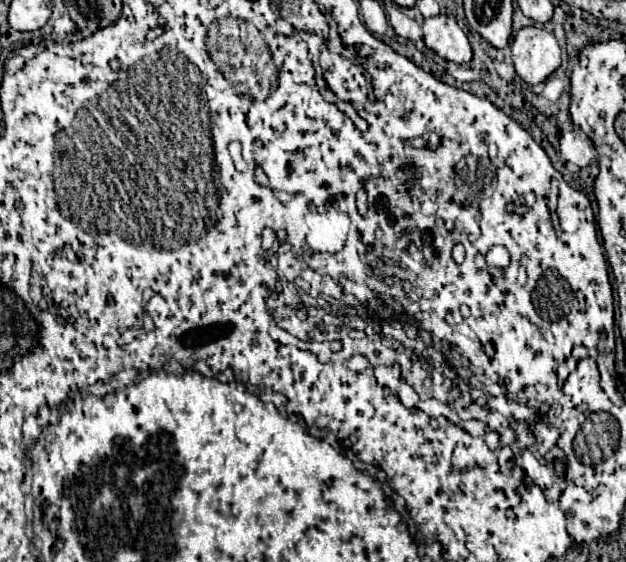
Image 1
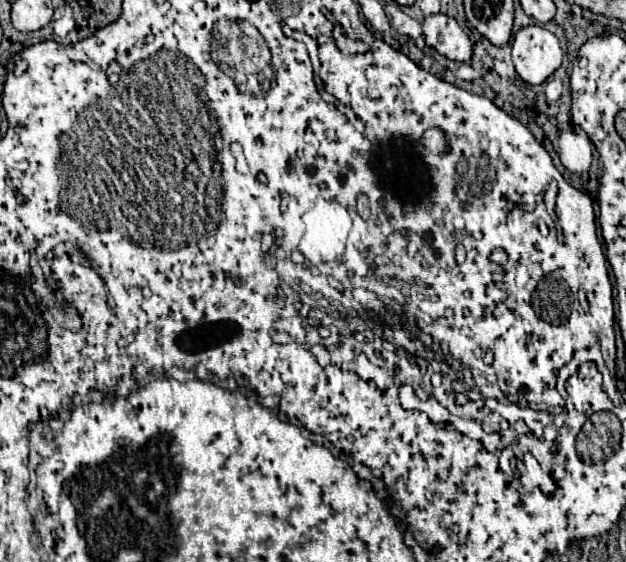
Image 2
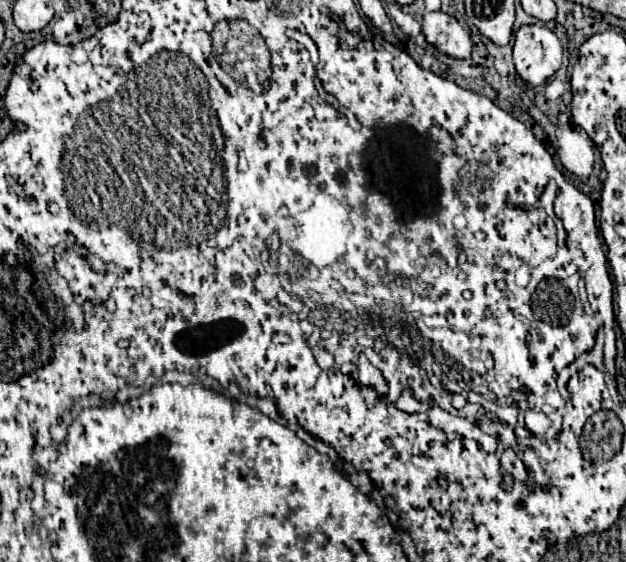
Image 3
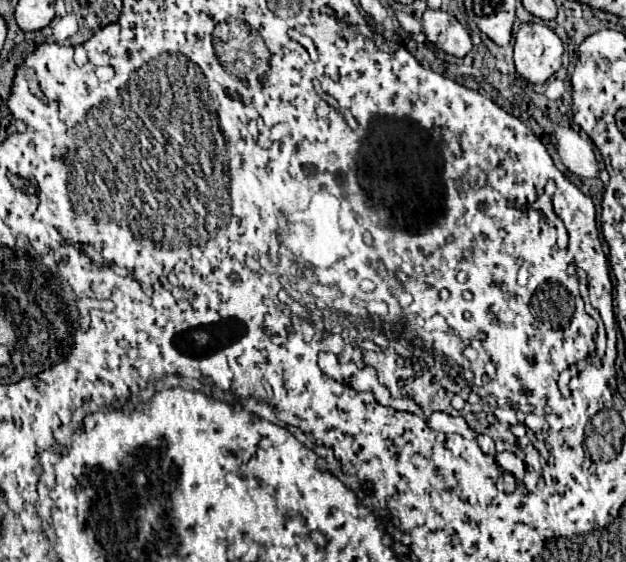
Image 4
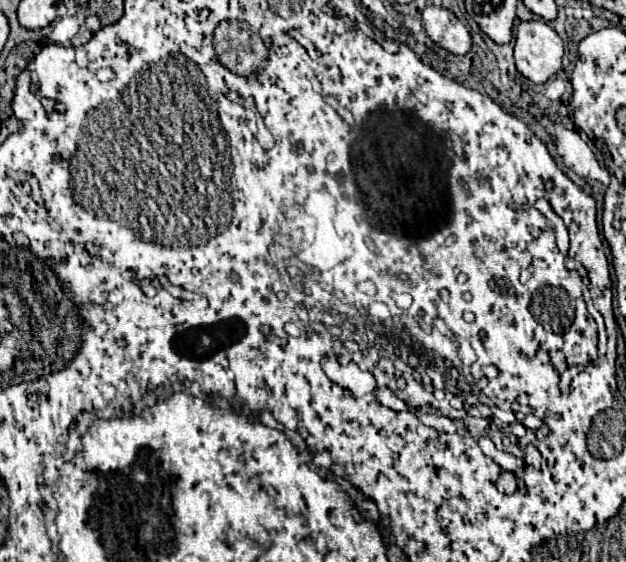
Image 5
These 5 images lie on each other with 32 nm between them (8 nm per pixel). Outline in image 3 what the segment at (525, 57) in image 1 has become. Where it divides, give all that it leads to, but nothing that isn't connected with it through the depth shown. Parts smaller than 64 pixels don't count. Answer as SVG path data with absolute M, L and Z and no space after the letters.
M522 26L514 34L514 66L524 82L544 84L560 64L562 44L546 26Z

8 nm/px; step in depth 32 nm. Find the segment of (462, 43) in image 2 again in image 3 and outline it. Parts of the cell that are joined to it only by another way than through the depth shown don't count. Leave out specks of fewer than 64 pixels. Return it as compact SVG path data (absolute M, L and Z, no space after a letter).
M444 12L424 14L422 34L426 36L426 42L432 44L438 52L452 56L456 60L470 58L472 52L470 36L454 16L448 16Z

